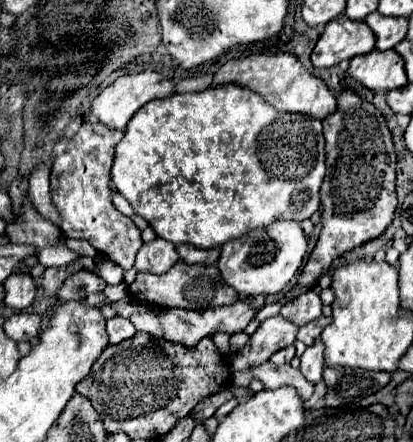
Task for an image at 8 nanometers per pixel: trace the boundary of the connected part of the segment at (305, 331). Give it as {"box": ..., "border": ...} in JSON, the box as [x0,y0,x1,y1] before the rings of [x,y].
{"box":[298,317,332,345],"border":[[[318,317],[318,319],[314,319],[314,321],[310,321],[310,323],[306,323],[306,325],[302,325],[300,327],[300,331],[298,331],[298,341],[302,341],[304,345],[314,345],[316,343],[316,339],[320,337],[320,333],[322,333],[322,329],[326,327],[326,325],[330,325],[332,323],[332,319],[330,317]]]}

